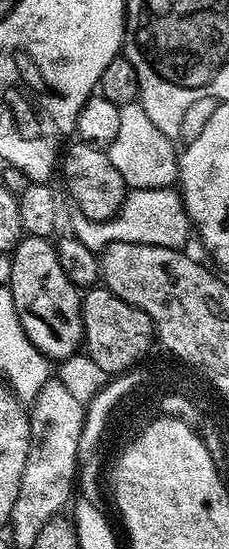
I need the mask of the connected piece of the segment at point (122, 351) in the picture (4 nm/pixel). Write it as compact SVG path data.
M91 288L82 295L83 300L83 340L85 354L94 364L103 368L108 376L116 376L130 370L128 362L135 358L146 359L156 345L155 326L141 312L141 308L133 308L133 304L125 304L112 290Z

